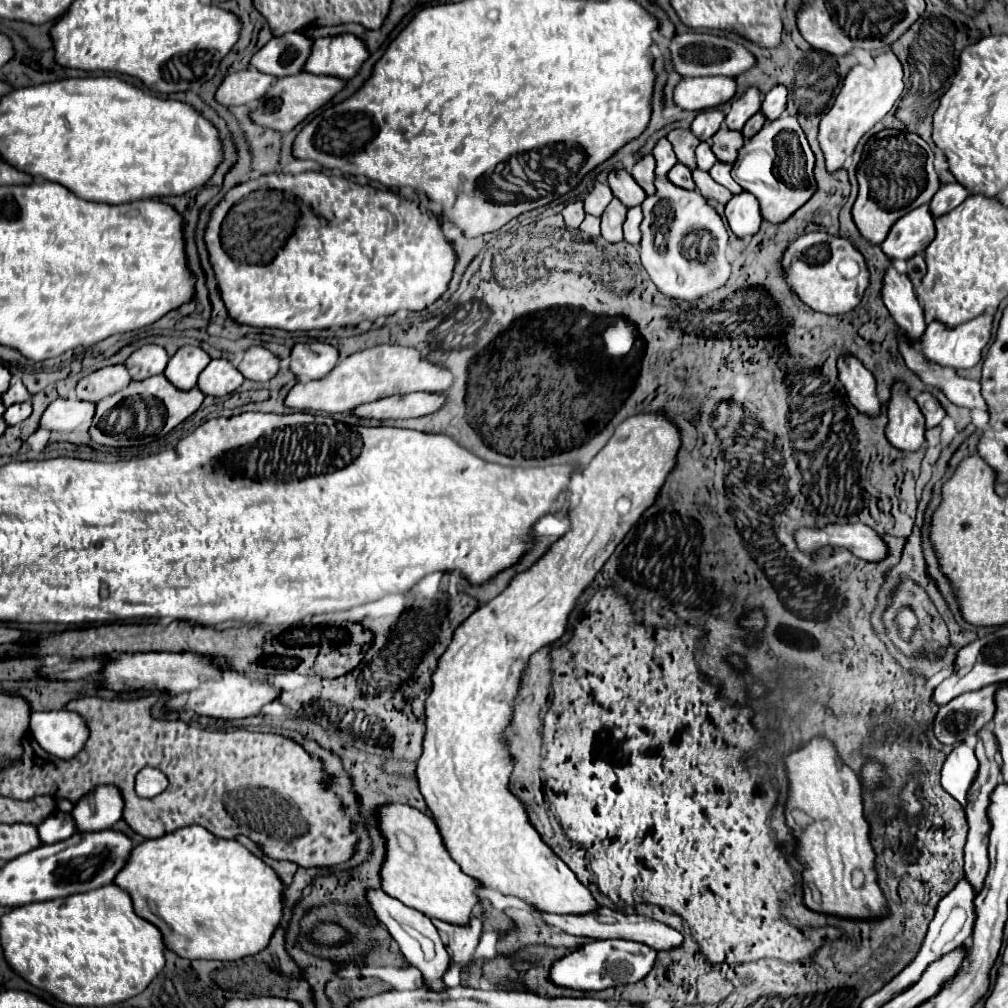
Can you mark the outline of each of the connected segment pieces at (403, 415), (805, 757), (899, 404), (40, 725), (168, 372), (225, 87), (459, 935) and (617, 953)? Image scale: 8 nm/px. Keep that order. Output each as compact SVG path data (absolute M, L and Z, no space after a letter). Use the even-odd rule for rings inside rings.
M409 393L359 405L357 409L353 409L353 413L369 419L409 419L435 413L445 403L447 395L443 393Z
M821 737L811 739L805 747L787 755L785 765L791 787L785 817L799 841L797 855L805 865L805 905L841 917L883 917L887 913L887 901L877 885L873 869L875 853L869 843L869 823L863 817L861 785L855 773L839 759L833 743ZM799 813L805 815L803 825L795 821Z
M897 383L893 387L887 411L885 435L899 451L919 451L925 443L925 417L919 405L907 393L907 387Z
M59 709L31 715L31 735L51 755L59 759L75 757L89 737L85 717L75 711Z
M195 345L181 347L171 359L165 369L165 377L177 387L177 389L191 389L197 387L199 373L209 365L211 357Z
M257 69L237 71L225 77L221 87L217 89L217 101L223 105L245 105L251 101L257 101L267 93L267 89L277 81L277 77L271 77L267 73L261 73Z
M473 915L469 925L447 925L439 919L433 921L433 925L445 935L447 951L451 955L451 961L455 967L471 967L475 961L475 947L479 945L479 937L483 933L481 921Z
M591 941L551 965L549 981L557 987L569 987L579 991L601 991L607 987L619 987L641 981L655 963L655 949L635 941Z

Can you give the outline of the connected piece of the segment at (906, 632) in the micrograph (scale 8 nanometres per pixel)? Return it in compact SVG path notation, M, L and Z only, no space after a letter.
M903 609L903 611L899 613L899 625L901 625L903 637L911 637L911 635L913 635L915 625L917 625L917 619L915 619L915 615L911 613L911 609Z

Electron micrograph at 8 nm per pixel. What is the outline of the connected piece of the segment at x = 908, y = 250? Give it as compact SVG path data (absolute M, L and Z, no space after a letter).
M921 205L891 227L891 233L883 241L881 249L889 259L911 259L913 255L925 251L933 237L935 217L929 205Z

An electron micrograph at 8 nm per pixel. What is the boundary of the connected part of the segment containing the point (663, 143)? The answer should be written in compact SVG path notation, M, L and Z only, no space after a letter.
M659 139L657 147L653 149L653 157L655 157L655 161L657 161L657 169L655 169L657 177L667 175L669 169L677 163L677 157L675 157L675 153L673 153L673 145L671 145L667 139Z

